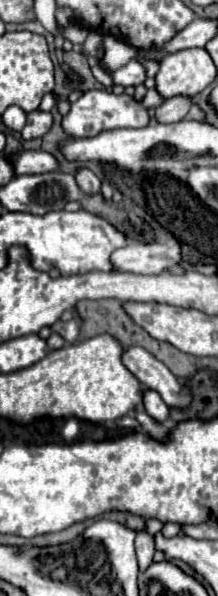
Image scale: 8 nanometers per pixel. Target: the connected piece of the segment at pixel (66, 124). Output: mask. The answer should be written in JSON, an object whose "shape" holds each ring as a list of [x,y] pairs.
{"shape":[[[93,89],[85,91],[73,105],[69,115],[63,117],[63,129],[65,133],[73,137],[93,137],[93,133],[101,133],[101,129],[123,129],[123,127],[145,127],[149,125],[149,109],[155,109],[165,101],[155,89],[147,89],[145,97],[137,101],[135,97],[121,93],[115,95],[107,89]]]}

